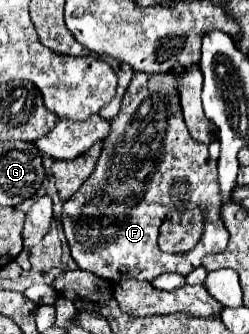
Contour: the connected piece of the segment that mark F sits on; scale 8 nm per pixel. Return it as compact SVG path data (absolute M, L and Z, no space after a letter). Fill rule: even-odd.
M134 72L122 108L112 120L112 132L108 140L104 140L94 174L86 180L84 188L64 204L64 234L72 258L82 270L108 280L132 276L136 280L152 282L152 278L164 272L186 276L200 266L206 254L222 252L226 248L228 230L218 216L218 162L210 158L208 144L194 140L184 124L178 80L178 72ZM178 180L184 180L190 190L190 200L186 204L206 206L206 226L202 240L196 246L196 254L166 254L158 246L160 224L168 214L168 206L172 206L170 190Z

